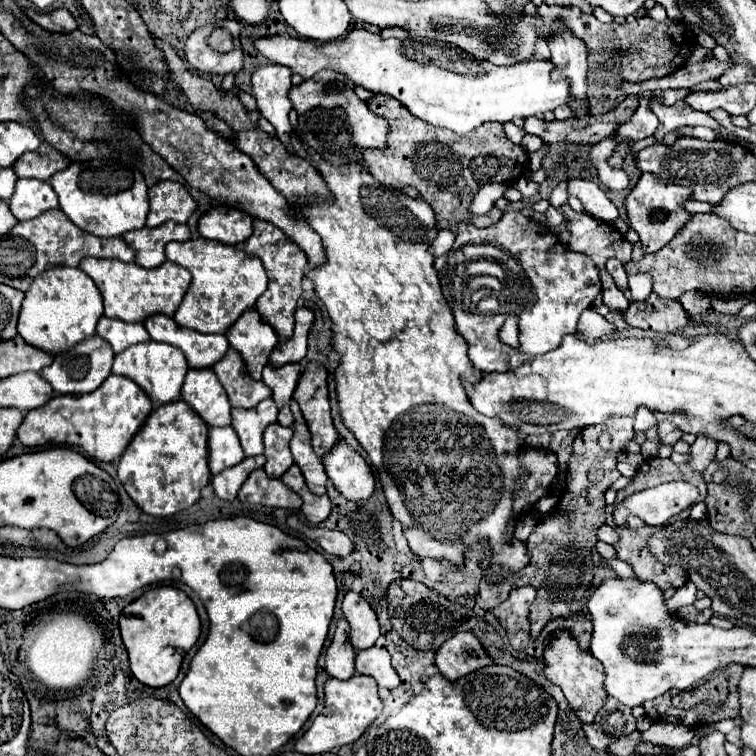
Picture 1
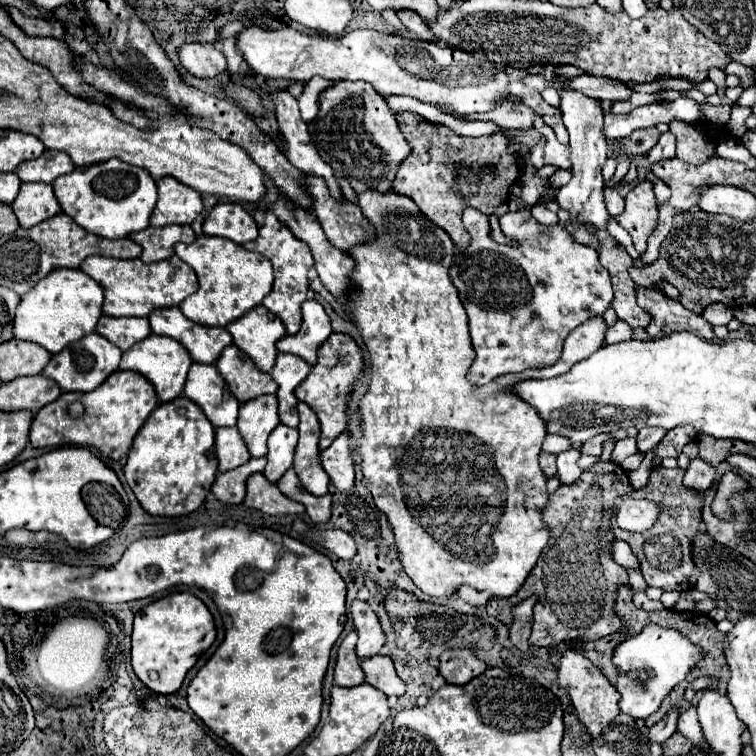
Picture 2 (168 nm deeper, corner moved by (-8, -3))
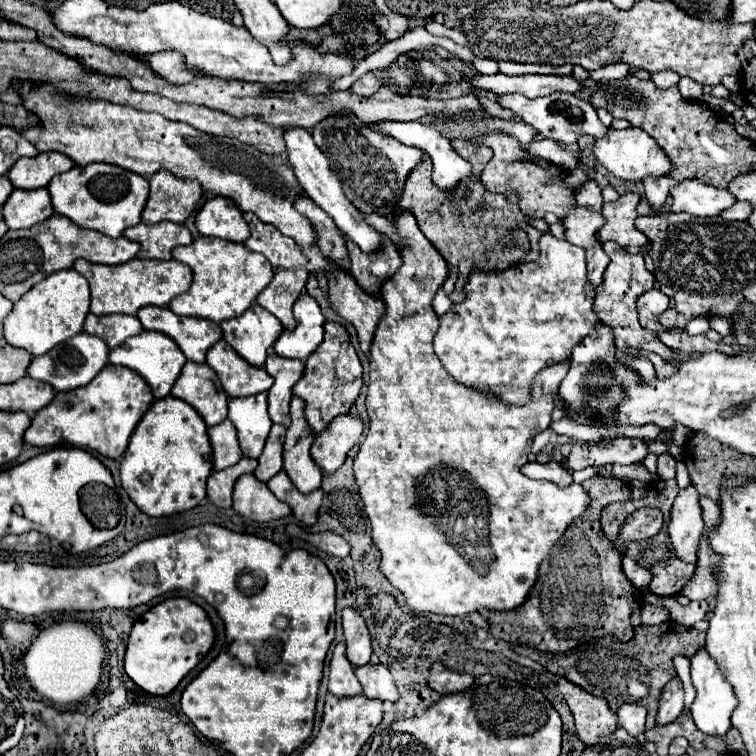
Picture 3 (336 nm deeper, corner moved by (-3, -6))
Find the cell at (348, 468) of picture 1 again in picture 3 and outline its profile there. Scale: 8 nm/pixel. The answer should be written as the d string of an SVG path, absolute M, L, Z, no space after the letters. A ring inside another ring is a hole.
M344 414L344 418L336 418L332 422L332 430L328 434L318 434L312 444L312 460L320 466L322 472L334 474L344 462L352 446L362 436L362 420L352 414Z

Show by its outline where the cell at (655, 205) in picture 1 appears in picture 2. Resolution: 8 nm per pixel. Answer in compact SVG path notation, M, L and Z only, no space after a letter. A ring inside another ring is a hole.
M641 181L625 197L625 211L615 221L633 237L635 249L645 253L647 239L657 223L657 199L651 181Z

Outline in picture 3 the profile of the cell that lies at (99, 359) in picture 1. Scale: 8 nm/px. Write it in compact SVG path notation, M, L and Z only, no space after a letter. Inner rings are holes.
M80 332L76 338L70 338L68 342L54 346L48 354L36 356L28 366L28 376L52 384L56 392L68 392L86 386L108 364L108 354L110 348L100 338L92 338L90 334Z

